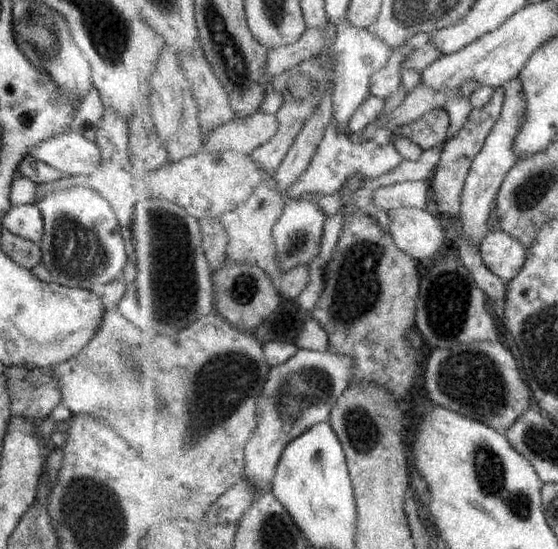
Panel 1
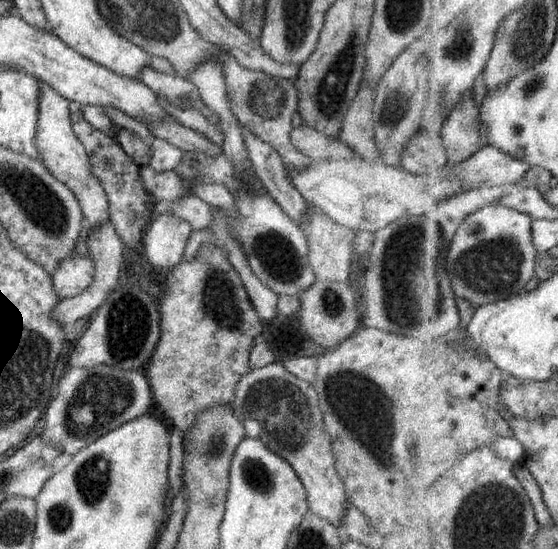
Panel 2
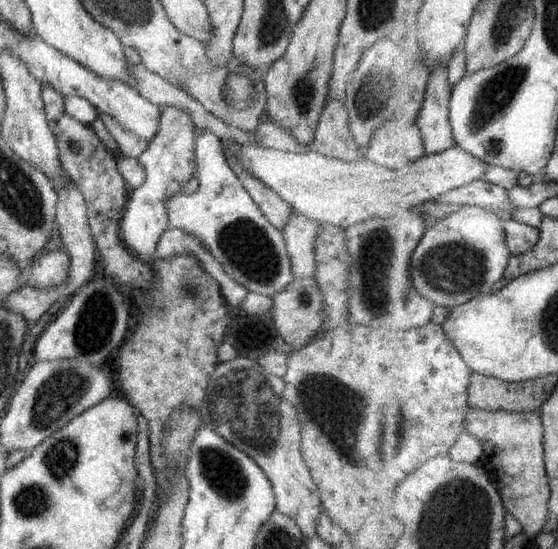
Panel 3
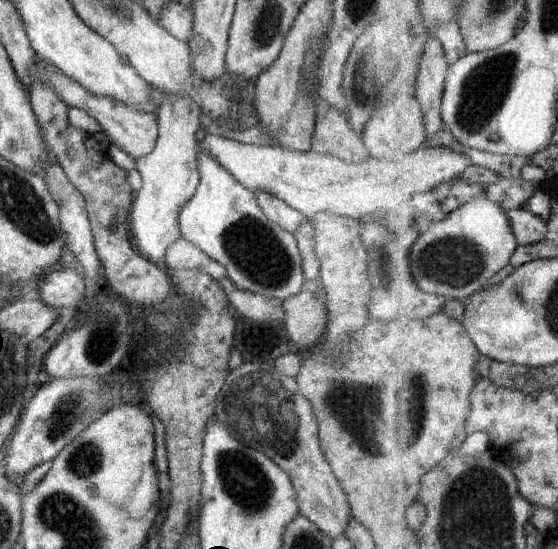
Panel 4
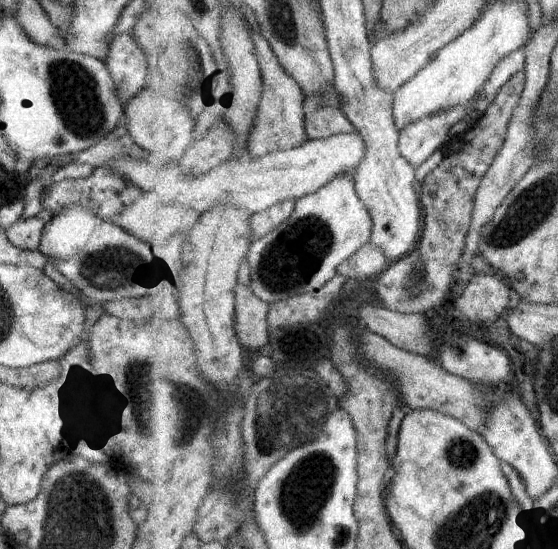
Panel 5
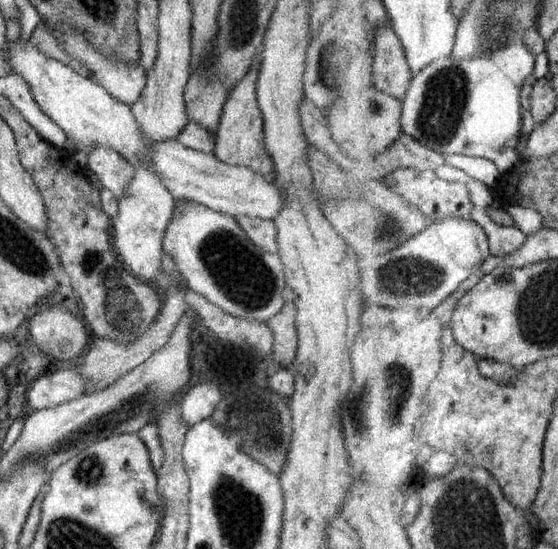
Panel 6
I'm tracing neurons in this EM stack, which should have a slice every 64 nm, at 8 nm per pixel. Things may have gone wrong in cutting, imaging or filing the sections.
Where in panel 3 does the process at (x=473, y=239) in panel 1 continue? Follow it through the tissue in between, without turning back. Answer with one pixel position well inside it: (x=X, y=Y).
(x=24, y=128)

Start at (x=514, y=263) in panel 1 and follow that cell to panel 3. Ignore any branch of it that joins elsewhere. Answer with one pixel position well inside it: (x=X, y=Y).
(x=48, y=271)

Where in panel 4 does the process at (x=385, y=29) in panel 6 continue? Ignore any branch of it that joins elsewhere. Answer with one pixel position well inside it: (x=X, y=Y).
(x=434, y=71)

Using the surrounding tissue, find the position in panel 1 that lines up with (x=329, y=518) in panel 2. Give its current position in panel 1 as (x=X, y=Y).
(x=248, y=506)

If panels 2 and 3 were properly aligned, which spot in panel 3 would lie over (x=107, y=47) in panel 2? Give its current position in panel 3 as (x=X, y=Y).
(x=82, y=34)

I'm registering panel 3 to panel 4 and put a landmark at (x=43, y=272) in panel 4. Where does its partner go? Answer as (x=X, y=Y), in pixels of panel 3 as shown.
(x=39, y=262)

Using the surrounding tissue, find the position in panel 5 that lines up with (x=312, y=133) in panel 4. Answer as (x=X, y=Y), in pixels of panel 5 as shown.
(x=245, y=133)

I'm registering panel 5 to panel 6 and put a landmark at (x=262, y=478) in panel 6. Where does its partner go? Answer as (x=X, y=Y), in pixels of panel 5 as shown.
(x=277, y=466)

